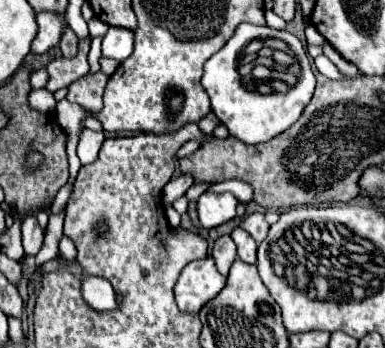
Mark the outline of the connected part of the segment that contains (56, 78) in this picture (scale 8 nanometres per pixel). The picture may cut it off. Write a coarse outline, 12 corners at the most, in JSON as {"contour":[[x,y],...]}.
{"contour":[[90,36],[74,58],[56,58],[46,66],[50,92],[88,74]]}

